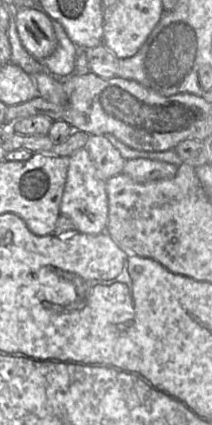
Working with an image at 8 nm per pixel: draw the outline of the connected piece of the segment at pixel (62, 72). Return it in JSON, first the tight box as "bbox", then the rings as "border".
{"bbox":[39,20,79,79],"border":[[[52,20],[57,38],[55,51],[48,57],[39,60],[53,76],[65,79],[75,73],[75,60],[79,48],[70,40],[64,27]]]}

